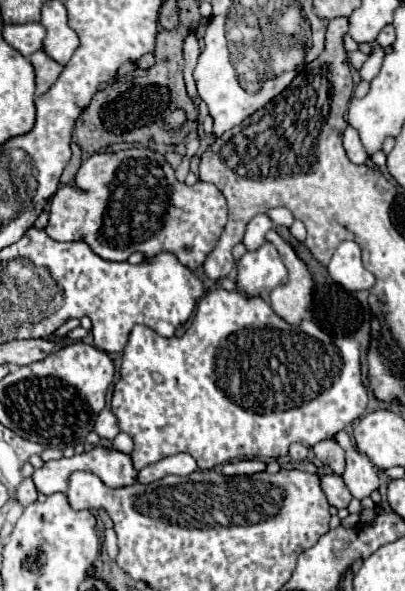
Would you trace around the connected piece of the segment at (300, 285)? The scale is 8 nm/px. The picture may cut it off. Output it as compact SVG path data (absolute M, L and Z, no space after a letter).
M268 231L266 241L278 249L288 269L288 281L270 291L270 305L274 313L282 315L282 319L286 319L290 325L300 323L312 301L312 275L308 267L294 255L294 249L276 231Z

